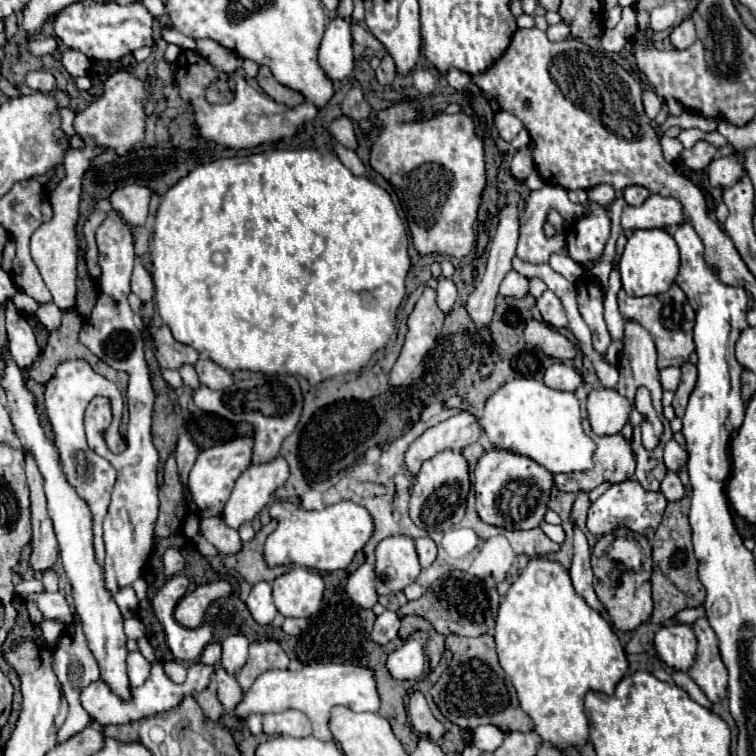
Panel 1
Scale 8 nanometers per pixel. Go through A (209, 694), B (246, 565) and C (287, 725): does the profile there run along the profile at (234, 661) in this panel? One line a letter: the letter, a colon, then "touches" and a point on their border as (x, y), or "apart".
A: apart
B: apart
C: apart

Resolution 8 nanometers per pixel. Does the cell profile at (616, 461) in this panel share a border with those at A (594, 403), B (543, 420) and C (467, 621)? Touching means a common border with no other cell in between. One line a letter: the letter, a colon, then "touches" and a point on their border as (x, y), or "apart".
A: touches (599, 434)
B: touches (593, 442)
C: apart

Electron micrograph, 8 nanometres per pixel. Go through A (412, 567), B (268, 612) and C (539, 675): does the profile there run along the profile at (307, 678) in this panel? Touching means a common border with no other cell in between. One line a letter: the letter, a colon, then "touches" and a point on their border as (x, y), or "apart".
A: apart
B: apart
C: apart

